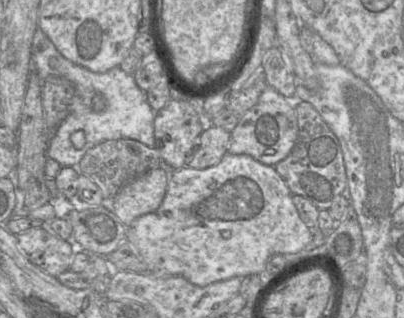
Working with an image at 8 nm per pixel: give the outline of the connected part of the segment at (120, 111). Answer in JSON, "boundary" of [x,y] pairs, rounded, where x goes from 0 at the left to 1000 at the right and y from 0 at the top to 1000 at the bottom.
{"boundary":[[[94,82],[82,116],[79,217],[104,258],[124,239],[149,239],[186,270],[186,302],[173,333],[163,387],[183,396],[183,412],[203,415],[210,447],[203,469],[213,478],[238,456],[282,437],[319,434],[339,440],[371,465],[386,465],[381,425],[384,349],[371,333],[361,289],[337,261],[332,233],[317,233],[297,208],[257,230],[235,230],[161,182],[119,113]]]}

